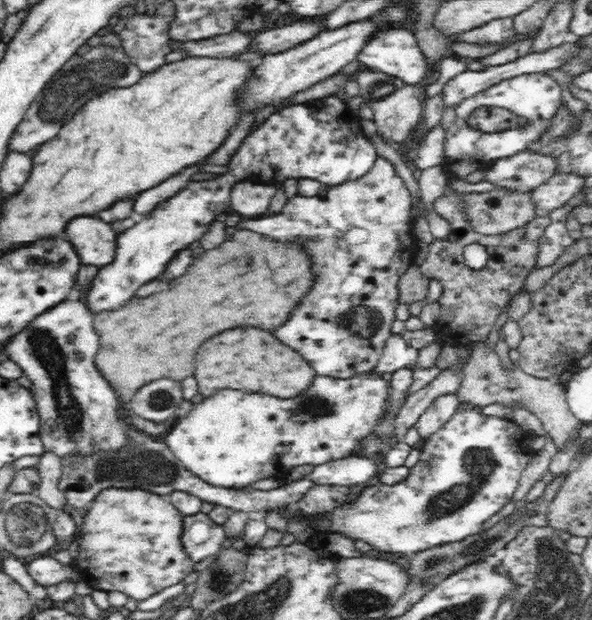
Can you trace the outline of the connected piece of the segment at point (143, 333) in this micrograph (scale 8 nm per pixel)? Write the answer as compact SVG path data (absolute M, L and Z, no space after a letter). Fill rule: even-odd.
M247 231L247 241L227 241L217 251L203 253L199 261L195 261L189 271L173 281L165 291L159 291L147 299L131 299L123 307L113 311L101 311L94 314L97 323L97 333L101 335L101 355L97 357L97 363L101 363L101 371L105 371L105 377L119 389L119 395L129 403L136 390L147 385L153 379L159 377L173 377L177 381L187 379L195 373L197 353L199 347L215 337L219 331L239 327L239 325L257 325L257 327L269 327L279 329L283 327L297 307L303 303L303 299L315 289L319 275L315 273L315 261L313 255L307 249L309 241L277 241L273 237L267 237L263 233ZM239 259L249 259L249 267L239 267Z

